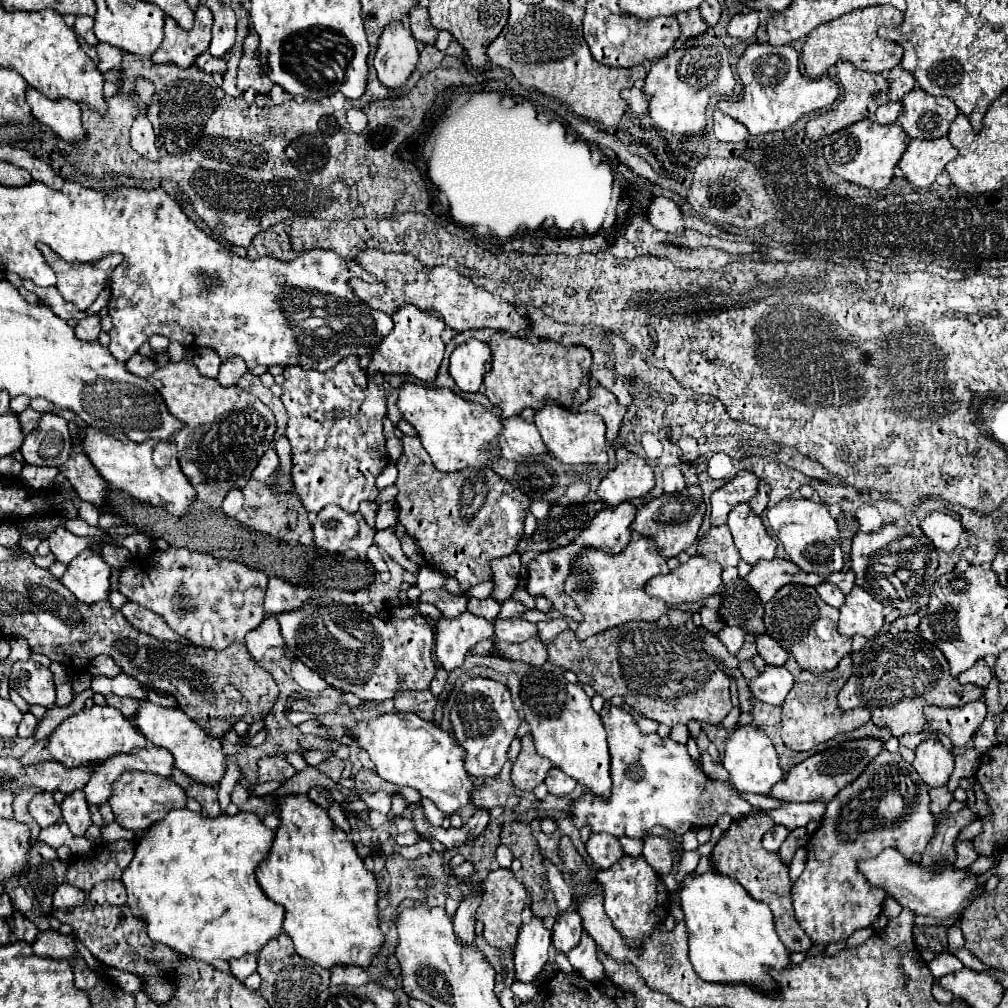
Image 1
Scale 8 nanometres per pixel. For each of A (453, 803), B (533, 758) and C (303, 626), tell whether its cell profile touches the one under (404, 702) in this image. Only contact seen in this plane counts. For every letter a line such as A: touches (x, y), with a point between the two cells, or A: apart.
A: touches (416, 714)
B: apart
C: touches (410, 690)

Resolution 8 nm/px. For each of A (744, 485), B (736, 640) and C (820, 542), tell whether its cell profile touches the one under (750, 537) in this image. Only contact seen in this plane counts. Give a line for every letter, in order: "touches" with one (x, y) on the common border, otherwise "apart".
A: touches (732, 508)
B: apart
C: touches (772, 534)

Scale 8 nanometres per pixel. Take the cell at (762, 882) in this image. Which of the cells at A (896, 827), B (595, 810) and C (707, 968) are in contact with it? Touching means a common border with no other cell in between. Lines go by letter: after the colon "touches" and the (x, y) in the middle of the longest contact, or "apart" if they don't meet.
A: touches (795, 916)
B: touches (758, 814)
C: touches (756, 900)

